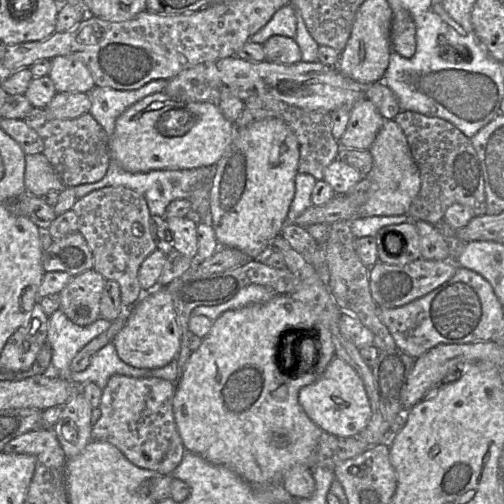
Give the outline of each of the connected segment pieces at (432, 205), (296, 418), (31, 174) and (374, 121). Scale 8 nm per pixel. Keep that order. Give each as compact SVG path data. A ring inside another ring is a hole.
M401 110L394 120L404 132L420 172L421 187L408 211L409 221L438 224L443 221L445 211L452 204L469 207L475 216L485 214L484 178L471 140L452 123L438 117Z
M277 294L267 302L252 304L222 313L213 321L209 333L203 338L199 348L193 351L181 376L176 382L173 396L173 413L186 451L200 455L212 464L227 467L253 486L264 486L273 482L282 483L282 477L285 472L297 464L306 465L310 469L313 469L315 466L314 455L316 447L323 431L308 417L301 407L299 403L299 391L302 387L310 385L319 379L334 357L335 348L329 327L321 324L319 316L312 306L295 300L289 294ZM304 328L310 329L308 334L309 341L307 343L312 343L312 348L309 350L307 350L305 342L302 340L304 338ZM315 366L319 369L318 372L315 375L308 374Z
M42 153L25 155L24 185L26 192L37 197L65 187Z
M367 98L358 101L350 111L346 131L339 140L341 148L369 150L385 119Z

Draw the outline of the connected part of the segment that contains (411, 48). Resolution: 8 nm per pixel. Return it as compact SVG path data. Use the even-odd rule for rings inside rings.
M407 10L393 14L391 23L391 49L405 58L411 58L416 51L416 26Z

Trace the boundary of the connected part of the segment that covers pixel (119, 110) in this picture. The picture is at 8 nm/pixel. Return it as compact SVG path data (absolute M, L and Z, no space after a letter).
M157 79L136 90L116 90L95 86L88 94L91 100L90 115L101 125L110 138L117 118L141 99L164 91L169 80Z

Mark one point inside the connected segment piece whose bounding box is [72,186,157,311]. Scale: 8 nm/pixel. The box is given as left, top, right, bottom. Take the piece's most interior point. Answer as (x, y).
(115, 221)

